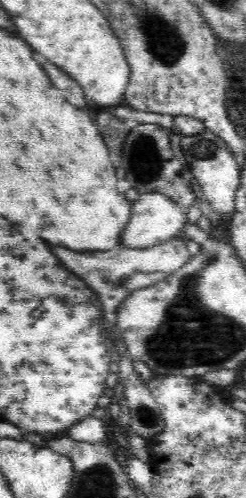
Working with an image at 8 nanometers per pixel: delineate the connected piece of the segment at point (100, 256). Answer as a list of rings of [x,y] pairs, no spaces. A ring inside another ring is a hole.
[[[172,237],[151,248],[115,248],[109,252],[77,252],[53,246],[57,250],[57,258],[64,263],[73,274],[79,275],[104,303],[105,312],[116,311],[119,304],[134,290],[147,288],[156,282],[165,280],[173,271],[179,270],[189,262],[192,254],[187,250],[187,241]]]

